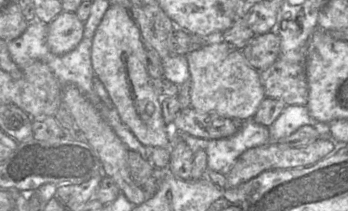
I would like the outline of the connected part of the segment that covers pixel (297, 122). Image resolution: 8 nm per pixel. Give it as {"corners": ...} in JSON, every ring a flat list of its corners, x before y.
{"corners":[[287,105,278,118,267,127,270,142,278,142,305,125,313,127,322,135,330,135,329,124,313,118,305,105]]}

